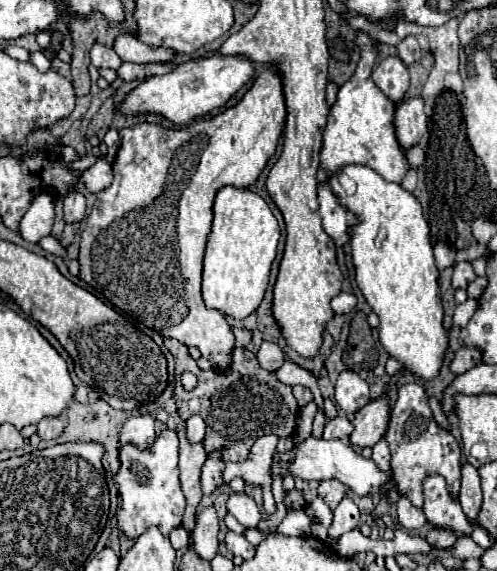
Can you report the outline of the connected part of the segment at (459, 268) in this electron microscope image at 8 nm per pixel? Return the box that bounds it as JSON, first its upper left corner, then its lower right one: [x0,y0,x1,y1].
[452,261,476,289]

